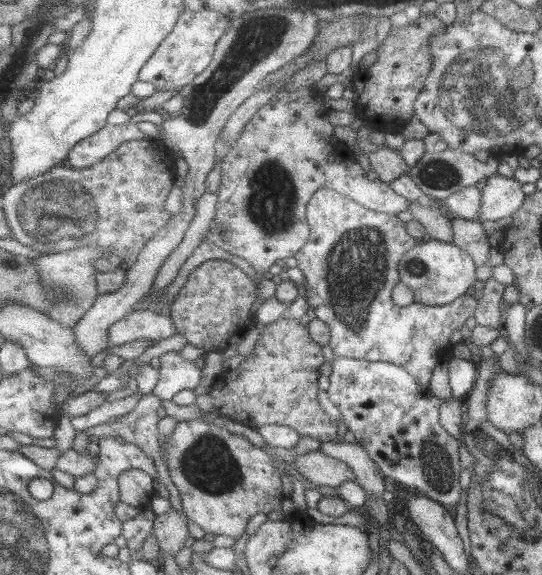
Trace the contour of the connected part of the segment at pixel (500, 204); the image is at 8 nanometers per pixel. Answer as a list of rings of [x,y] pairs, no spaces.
[[[499,173],[491,175],[482,189],[480,221],[496,221],[511,217],[522,205],[526,195],[522,184],[514,177],[504,177]]]

